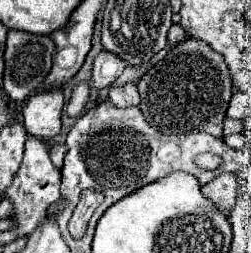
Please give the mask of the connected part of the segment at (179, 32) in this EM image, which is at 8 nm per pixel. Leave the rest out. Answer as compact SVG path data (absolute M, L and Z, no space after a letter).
M175 23L171 29L169 29L169 35L167 35L167 47L175 47L179 45L181 41L189 39L189 33L185 31L185 27L181 27L181 23Z

